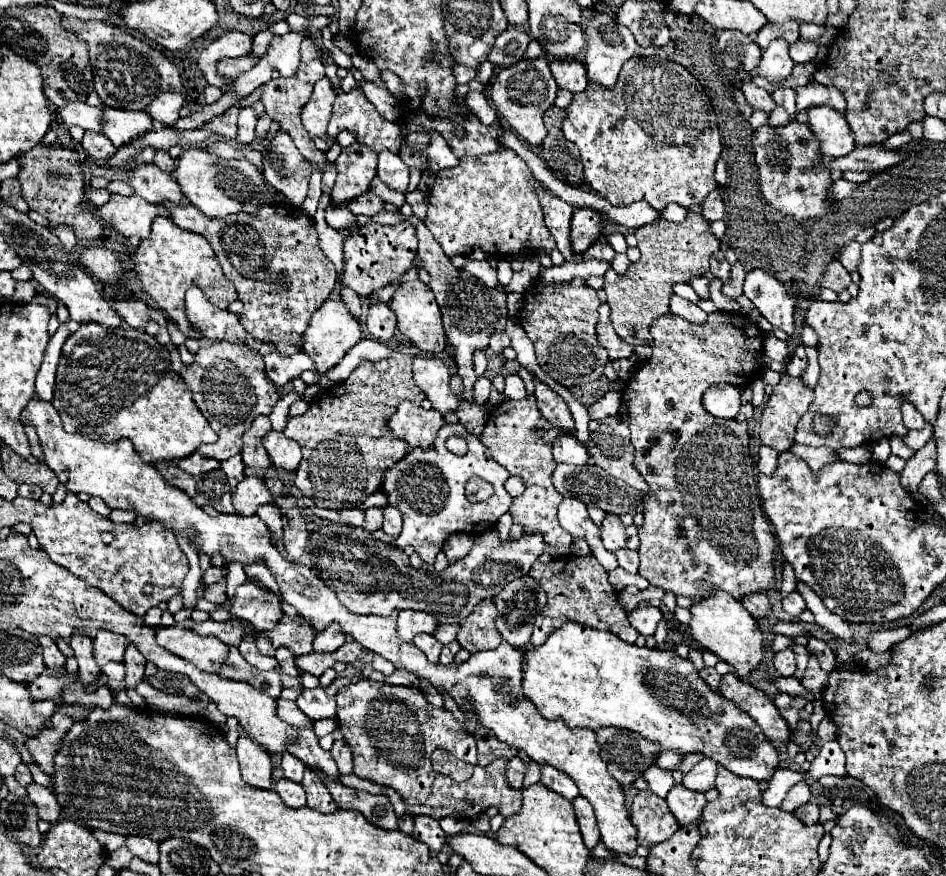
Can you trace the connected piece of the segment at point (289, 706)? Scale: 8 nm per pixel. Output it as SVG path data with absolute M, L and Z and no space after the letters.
M278 699L278 713L280 713L280 719L300 727L300 729L314 729L314 719L310 719L308 715L304 715L304 711L296 705L296 701L284 701L284 699Z

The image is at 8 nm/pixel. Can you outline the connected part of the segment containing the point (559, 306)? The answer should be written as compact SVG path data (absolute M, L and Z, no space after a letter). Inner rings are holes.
M572 279L570 285L550 287L544 283L534 283L524 293L522 309L518 321L526 335L534 343L540 367L560 385L572 387L574 381L596 381L604 373L604 365L609 360L608 351L596 339L598 321L598 293L588 287L584 279ZM594 367L598 371L594 371Z

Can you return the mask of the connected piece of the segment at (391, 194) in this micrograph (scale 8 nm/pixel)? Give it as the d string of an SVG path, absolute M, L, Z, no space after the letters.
M378 177L372 181L372 193L376 193L382 201L386 201L386 203L392 203L392 205L396 205L396 207L402 207L404 203L406 203L406 197L404 197L404 193L400 193L400 191L394 191L394 189L388 189L388 185L384 185Z

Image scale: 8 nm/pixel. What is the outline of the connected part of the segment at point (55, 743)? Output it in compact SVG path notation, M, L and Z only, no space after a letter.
M63 704L56 709L51 718L52 726L44 727L38 737L26 737L24 745L30 751L32 759L48 773L54 773L54 753L56 749L60 749L60 737L64 735L64 731L68 731L72 725L66 725L66 715L80 720L85 713L85 709L79 705Z

